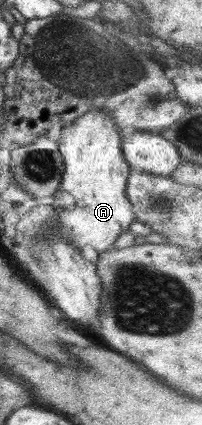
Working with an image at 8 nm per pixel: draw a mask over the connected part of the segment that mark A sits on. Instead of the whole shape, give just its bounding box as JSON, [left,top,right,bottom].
[50,109,135,254]

